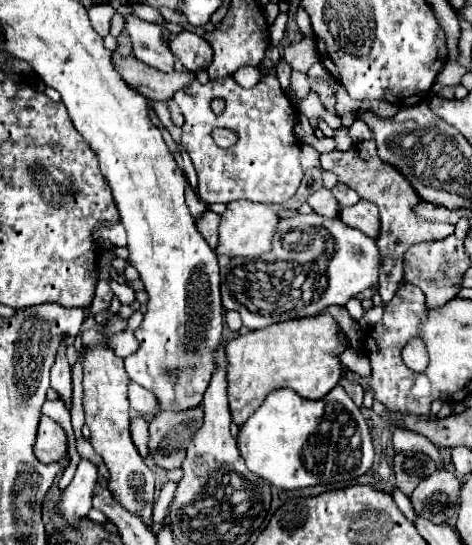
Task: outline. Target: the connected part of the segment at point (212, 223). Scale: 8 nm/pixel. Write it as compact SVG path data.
M211 210L197 222L203 238L207 240L207 244L211 248L217 248L217 242L219 242L219 238L217 238L217 226L219 226L219 222L221 222L221 216L215 214L215 212L211 212Z

